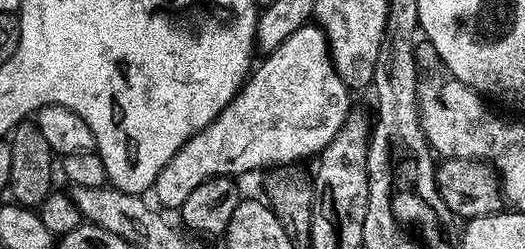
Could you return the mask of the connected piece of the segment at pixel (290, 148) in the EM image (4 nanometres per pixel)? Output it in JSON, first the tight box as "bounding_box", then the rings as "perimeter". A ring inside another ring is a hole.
{"bounding_box":[151,21,353,208],"perimeter":[[[309,21],[303,27],[294,29],[294,33],[290,33],[282,45],[272,48],[263,58],[244,80],[244,86],[221,109],[218,118],[210,121],[210,125],[202,130],[194,132],[166,161],[151,190],[151,194],[156,195],[157,201],[161,203],[161,208],[180,208],[186,197],[190,197],[190,193],[194,193],[202,181],[219,175],[241,177],[247,171],[256,171],[259,167],[271,169],[304,161],[300,159],[307,155],[319,156],[324,146],[348,120],[353,110],[352,99],[348,96],[351,95],[350,88],[342,81],[342,77],[338,77],[332,64],[332,55],[328,51],[328,39],[324,36],[324,30],[315,22]]]}

